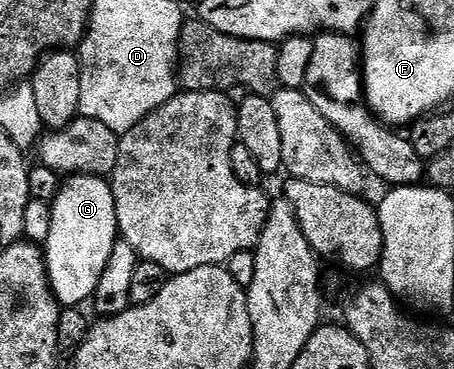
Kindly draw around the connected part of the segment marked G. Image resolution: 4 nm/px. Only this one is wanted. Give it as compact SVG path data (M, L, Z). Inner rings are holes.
M69 175L61 183L51 206L50 238L47 244L43 245L42 251L44 260L48 263L48 281L52 287L52 293L56 295L56 301L61 306L87 305L102 278L102 270L106 270L106 262L110 262L110 254L118 239L112 185L103 176Z

